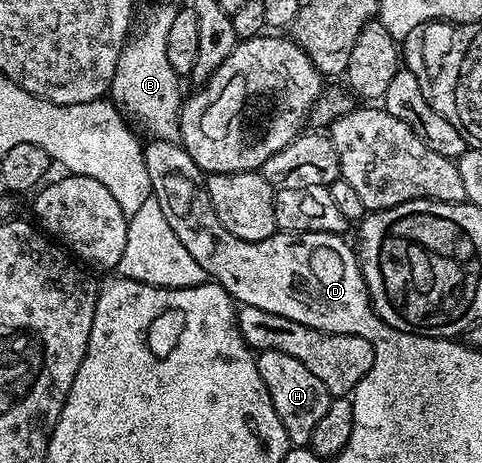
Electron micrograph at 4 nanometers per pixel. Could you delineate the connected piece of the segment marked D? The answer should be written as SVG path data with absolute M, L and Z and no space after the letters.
M169 145L165 148L165 156L161 159L161 171L157 169L150 170L149 185L151 193L156 198L161 208L167 212L171 227L175 229L175 235L183 241L183 245L187 245L187 251L191 253L191 257L195 257L195 261L199 261L199 265L205 270L206 276L212 277L216 282L220 283L225 289L237 300L240 304L247 307L254 307L255 309L263 309L267 313L275 313L279 317L287 317L291 321L295 321L299 325L307 325L314 327L316 331L324 331L331 335L354 335L355 337L363 337L370 341L376 341L383 337L391 337L393 328L387 326L373 307L373 300L369 295L369 287L365 284L365 274L361 272L361 265L359 262L359 255L356 250L353 251L344 242L346 241L342 236L332 235L326 231L282 231L278 230L271 237L267 237L263 241L245 241L239 237L232 235L229 230L222 225L219 217L213 208L213 202L209 200L209 190L201 184L203 179L203 172L200 167L195 165L195 161L188 153L188 150L181 145Z

